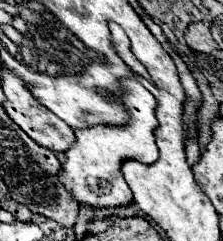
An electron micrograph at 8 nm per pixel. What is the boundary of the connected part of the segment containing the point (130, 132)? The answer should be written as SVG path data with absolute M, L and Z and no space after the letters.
M125 80L125 94L123 104L129 110L129 122L125 126L93 126L75 132L73 146L63 152L61 164L61 178L67 182L73 198L81 204L89 204L93 208L115 208L133 202L131 190L121 174L121 160L133 158L145 164L157 160L157 146L153 138L153 128L157 126L155 118L155 98L147 92L139 82Z

